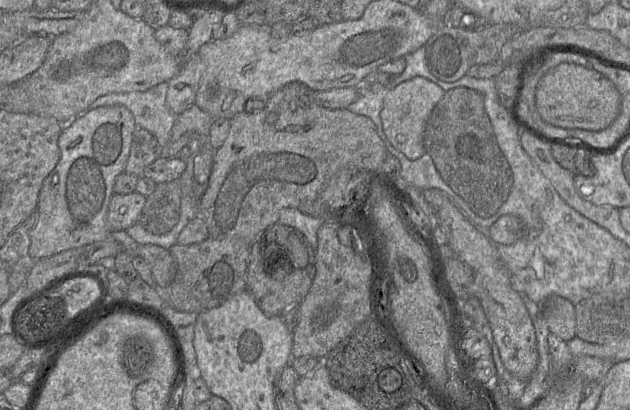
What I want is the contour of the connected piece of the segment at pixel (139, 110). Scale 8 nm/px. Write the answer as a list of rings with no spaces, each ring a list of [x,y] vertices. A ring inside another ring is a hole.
[[[162,82],[146,91],[110,93],[98,97],[89,110],[114,105],[126,107],[133,114],[136,128],[150,132],[163,149],[177,118],[167,106],[167,91],[168,82]]]

